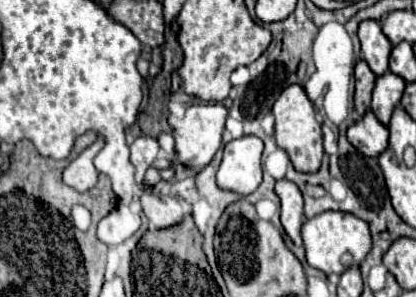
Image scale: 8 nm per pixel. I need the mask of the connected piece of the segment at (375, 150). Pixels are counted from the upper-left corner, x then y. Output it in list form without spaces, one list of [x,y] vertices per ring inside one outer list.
[[[367,111],[359,123],[347,129],[347,137],[353,147],[357,147],[357,151],[367,157],[379,157],[381,151],[385,151],[385,147],[389,145],[387,127],[381,125],[371,111]]]

